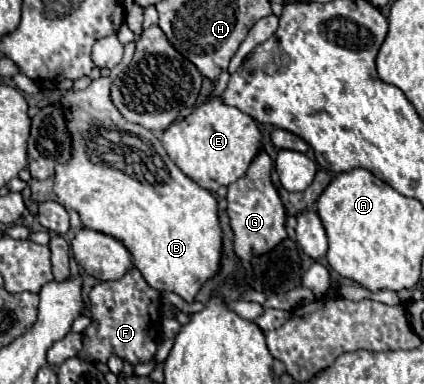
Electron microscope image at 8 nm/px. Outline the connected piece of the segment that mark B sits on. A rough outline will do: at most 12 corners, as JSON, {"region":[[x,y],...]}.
{"region":[[113,77],[69,89],[53,191],[193,303],[219,271],[217,201],[129,123]]}

